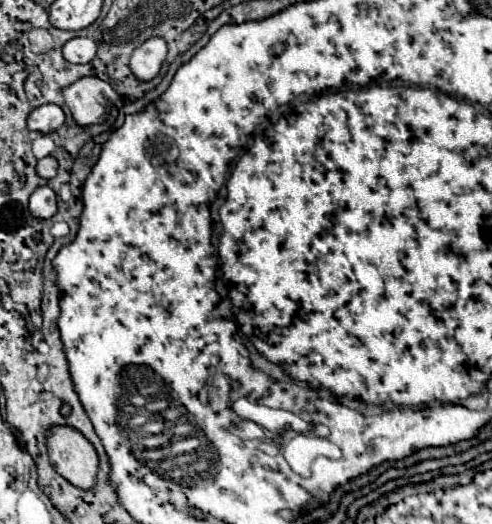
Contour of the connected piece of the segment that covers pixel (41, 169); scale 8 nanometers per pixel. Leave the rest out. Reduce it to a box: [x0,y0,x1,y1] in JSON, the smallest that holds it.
[36,156,58,180]

